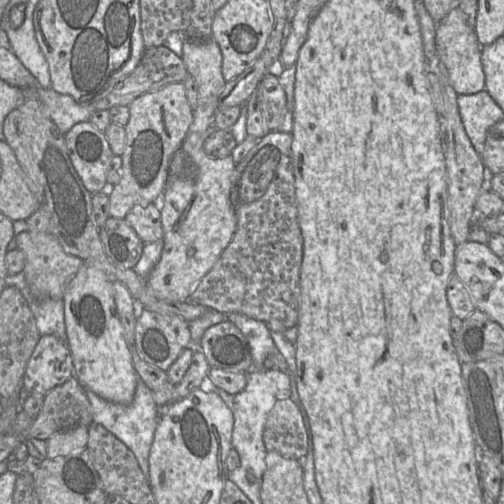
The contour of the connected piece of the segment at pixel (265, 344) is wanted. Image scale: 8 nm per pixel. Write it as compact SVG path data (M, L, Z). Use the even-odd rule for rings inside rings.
M235 312L227 314L227 320L246 337L252 355L253 371L267 370L264 368L265 359L278 351L267 324Z

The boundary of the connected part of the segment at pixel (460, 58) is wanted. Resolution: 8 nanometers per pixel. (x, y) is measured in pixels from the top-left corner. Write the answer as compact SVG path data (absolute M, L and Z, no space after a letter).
M456 6L438 23L435 35L435 47L440 66L448 82L458 95L475 94L485 90L485 74L481 61L482 45L475 30L469 25L465 14Z

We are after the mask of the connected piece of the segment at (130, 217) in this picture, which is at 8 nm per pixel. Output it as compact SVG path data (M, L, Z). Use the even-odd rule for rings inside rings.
M158 202L134 206L126 215L125 221L145 243L162 241L163 227Z

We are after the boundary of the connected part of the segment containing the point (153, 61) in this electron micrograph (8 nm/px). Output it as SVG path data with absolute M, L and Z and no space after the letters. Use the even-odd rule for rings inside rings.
M165 46L146 48L134 71L115 84L105 96L93 103L94 111L109 110L115 106L129 106L137 97L169 83L183 82L187 76L188 71L184 61L172 50Z

